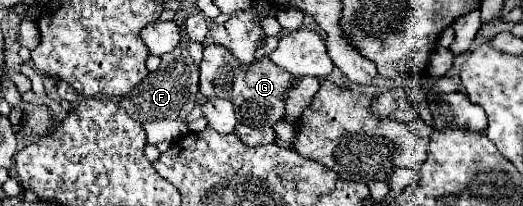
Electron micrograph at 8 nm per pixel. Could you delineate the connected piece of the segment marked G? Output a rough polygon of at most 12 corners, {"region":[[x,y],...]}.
{"region":[[204,48],[199,92],[244,104],[242,144],[276,140],[296,80],[272,60],[244,66]]}

